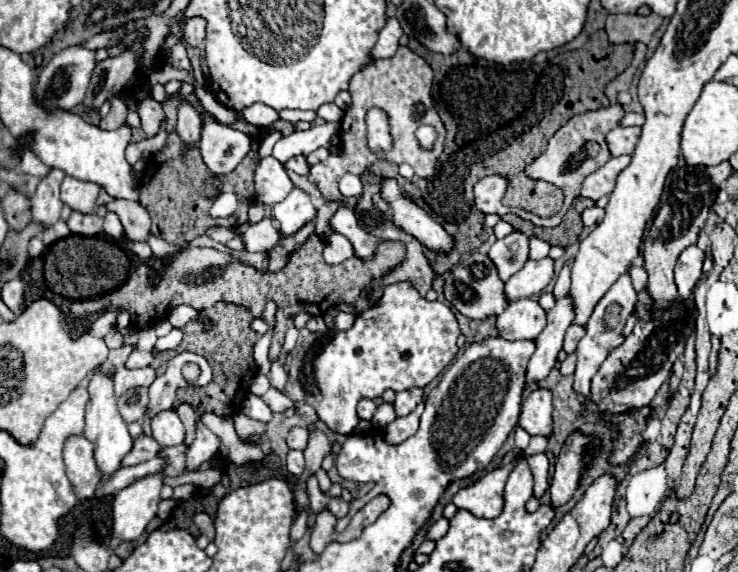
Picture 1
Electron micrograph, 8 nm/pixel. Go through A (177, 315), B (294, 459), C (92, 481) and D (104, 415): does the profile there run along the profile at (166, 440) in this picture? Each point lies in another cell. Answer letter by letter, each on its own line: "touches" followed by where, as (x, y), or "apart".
A: apart
B: apart
C: apart
D: apart

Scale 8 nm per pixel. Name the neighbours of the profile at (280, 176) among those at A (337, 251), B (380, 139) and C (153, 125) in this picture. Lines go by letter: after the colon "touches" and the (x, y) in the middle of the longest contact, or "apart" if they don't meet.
A: apart
B: apart
C: apart

